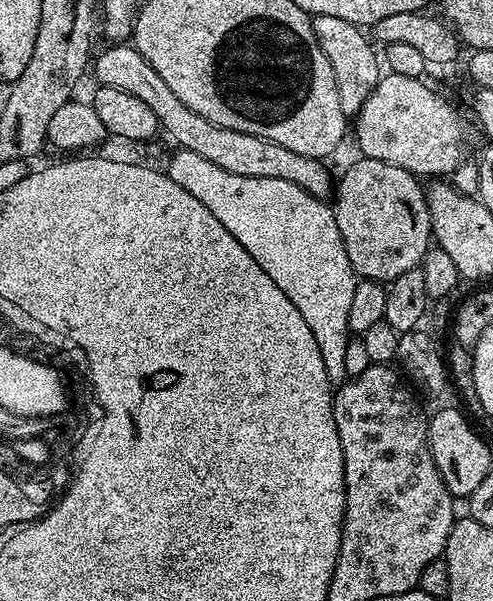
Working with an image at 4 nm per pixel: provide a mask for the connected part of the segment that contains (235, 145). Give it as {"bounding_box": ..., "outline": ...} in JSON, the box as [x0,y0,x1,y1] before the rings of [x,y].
{"bounding_box":[94,42,333,198],"outline":[[[115,42],[107,47],[111,48],[105,49],[99,57],[94,57],[94,83],[104,88],[125,90],[141,98],[141,102],[145,102],[145,106],[149,106],[149,110],[157,114],[160,129],[165,136],[167,132],[175,146],[193,150],[193,154],[201,154],[201,158],[221,166],[221,170],[229,170],[229,174],[242,174],[244,178],[281,178],[320,198],[326,197],[332,191],[333,176],[331,180],[323,160],[305,158],[305,154],[293,154],[293,150],[285,150],[285,146],[277,146],[277,142],[229,130],[225,126],[209,122],[209,118],[201,118],[201,114],[189,110],[189,106],[185,106],[185,102],[181,102],[181,98],[177,98],[177,94],[169,90],[161,74],[157,74],[157,70],[153,70],[149,62],[145,62],[143,55],[135,49],[134,43]]]}

